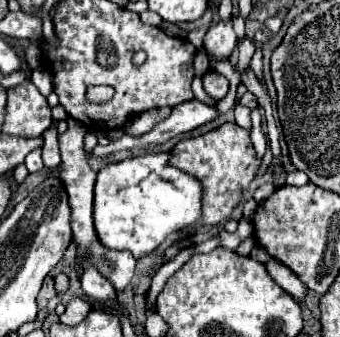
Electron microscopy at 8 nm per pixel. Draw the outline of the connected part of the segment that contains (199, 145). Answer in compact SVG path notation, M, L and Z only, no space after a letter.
M223 123L205 135L181 139L173 147L171 155L171 165L203 183L203 217L197 225L217 225L227 221L231 211L241 203L243 189L249 187L261 167L261 159L257 159L249 139L249 131L237 123Z

